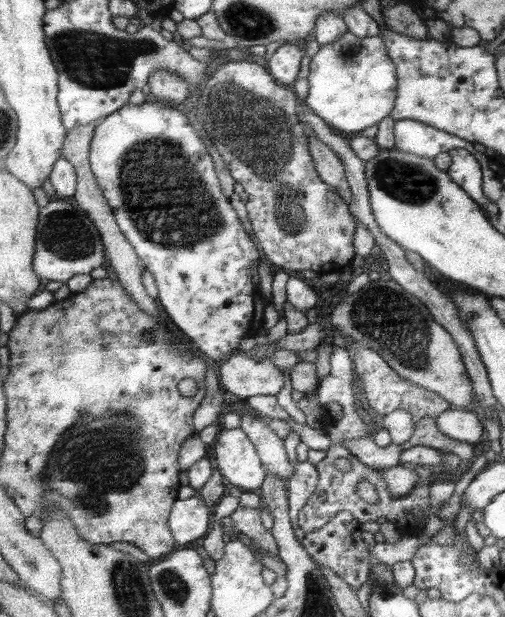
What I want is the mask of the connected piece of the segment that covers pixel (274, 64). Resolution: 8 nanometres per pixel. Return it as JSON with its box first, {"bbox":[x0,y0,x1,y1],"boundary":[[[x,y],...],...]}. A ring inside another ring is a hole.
{"bbox":[267,44,305,86],"boundary":[[[287,44],[287,46],[281,46],[273,56],[271,60],[267,62],[267,70],[279,80],[279,84],[283,86],[293,86],[301,74],[301,68],[303,68],[303,60],[305,60],[305,52],[295,46],[295,44]]]}

